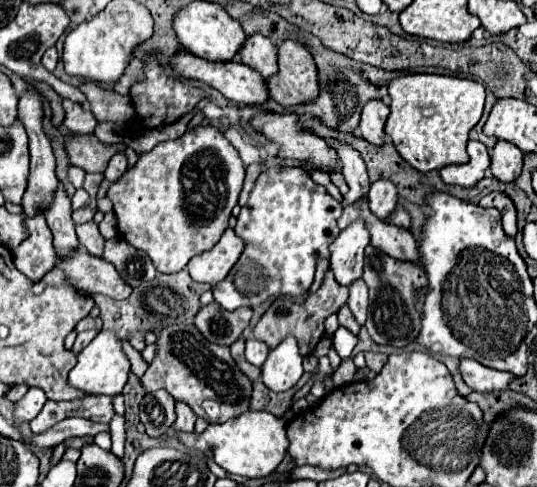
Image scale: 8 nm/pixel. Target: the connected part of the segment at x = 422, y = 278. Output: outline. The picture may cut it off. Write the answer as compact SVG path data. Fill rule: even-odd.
M368 245L366 259L364 259L364 277L370 289L370 307L368 307L368 319L366 329L370 337L380 345L394 345L394 347L406 347L416 339L420 333L420 315L414 307L414 289L426 287L428 279L416 263L400 263L398 259L392 259L384 255L384 251Z

